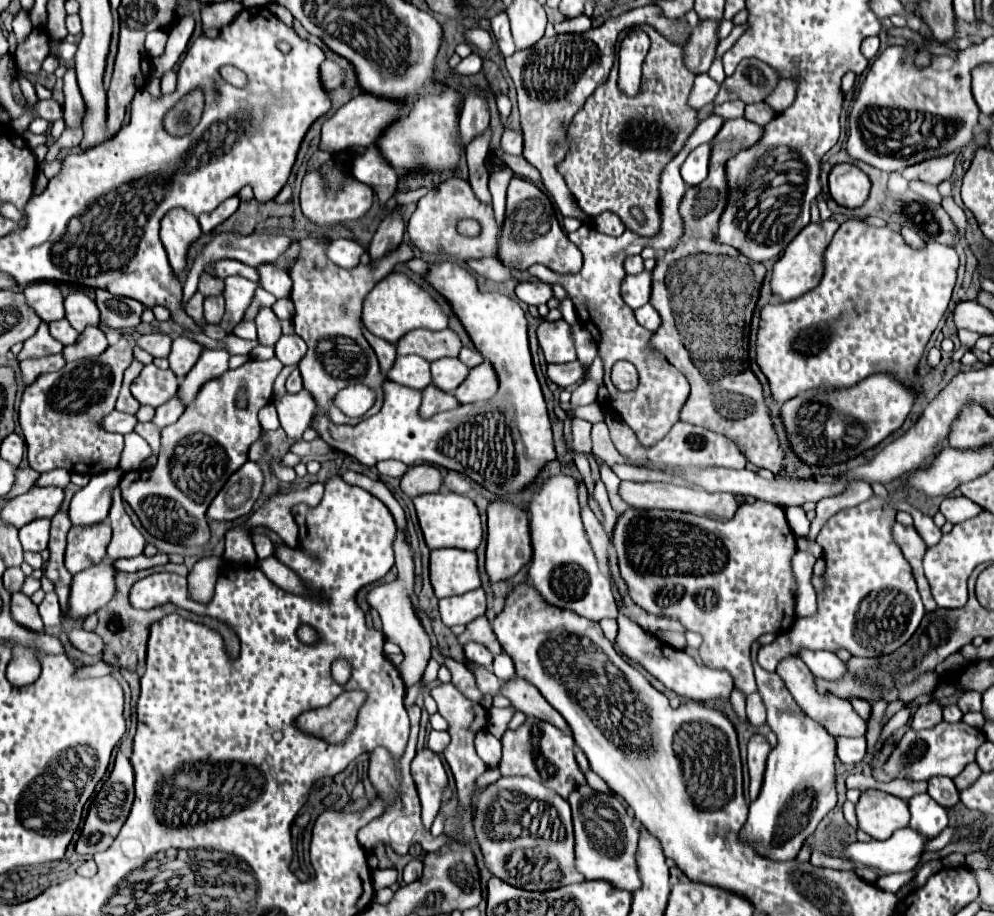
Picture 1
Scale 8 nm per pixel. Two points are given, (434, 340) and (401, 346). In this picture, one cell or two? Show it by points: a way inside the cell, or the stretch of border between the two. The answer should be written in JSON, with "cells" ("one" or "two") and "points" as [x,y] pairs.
{"cells":"one","points":[[428,336]]}

